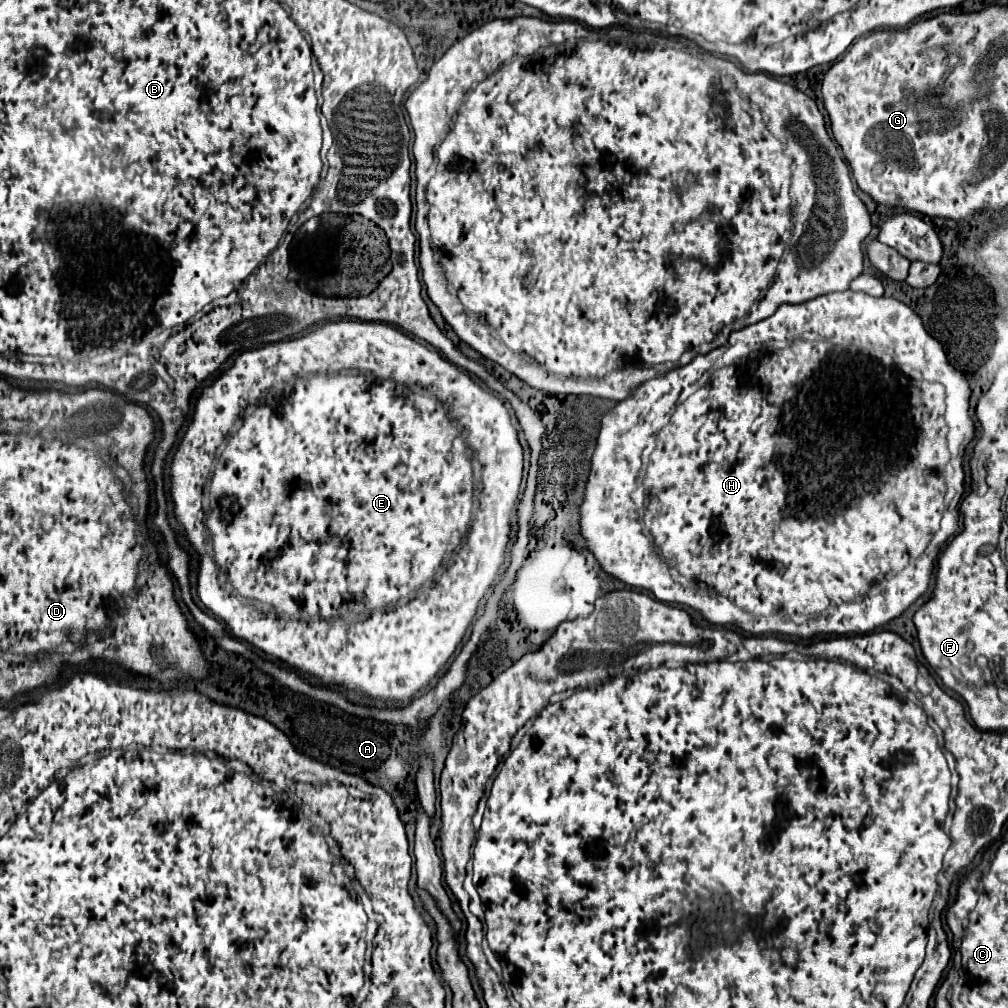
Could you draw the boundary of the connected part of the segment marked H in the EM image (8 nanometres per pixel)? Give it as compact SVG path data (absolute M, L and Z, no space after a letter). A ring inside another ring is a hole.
M852 290L824 294L820 298L814 298L796 306L784 304L770 318L760 320L752 326L746 326L738 332L732 332L730 340L722 348L716 348L706 356L696 356L688 366L676 368L664 378L648 380L640 388L636 388L632 398L618 402L602 418L598 446L592 456L594 466L592 466L592 474L588 476L586 496L580 508L582 536L588 542L588 550L598 558L600 566L610 576L630 586L638 586L638 588L654 592L654 596L660 602L678 602L678 604L690 606L702 612L706 620L718 626L732 624L746 632L752 632L752 635L784 632L784 634L794 634L800 638L872 632L874 628L900 616L926 590L926 586L930 584L932 562L940 546L948 540L950 534L954 534L954 522L958 520L956 506L962 498L962 478L964 478L962 454L966 444L974 438L974 422L968 416L968 400L970 400L970 388L966 378L948 362L940 342L928 336L920 316L906 304L894 298L886 298L886 296L872 298L866 292L852 292ZM770 342L783 342L783 348L776 345L775 348L762 348Z

